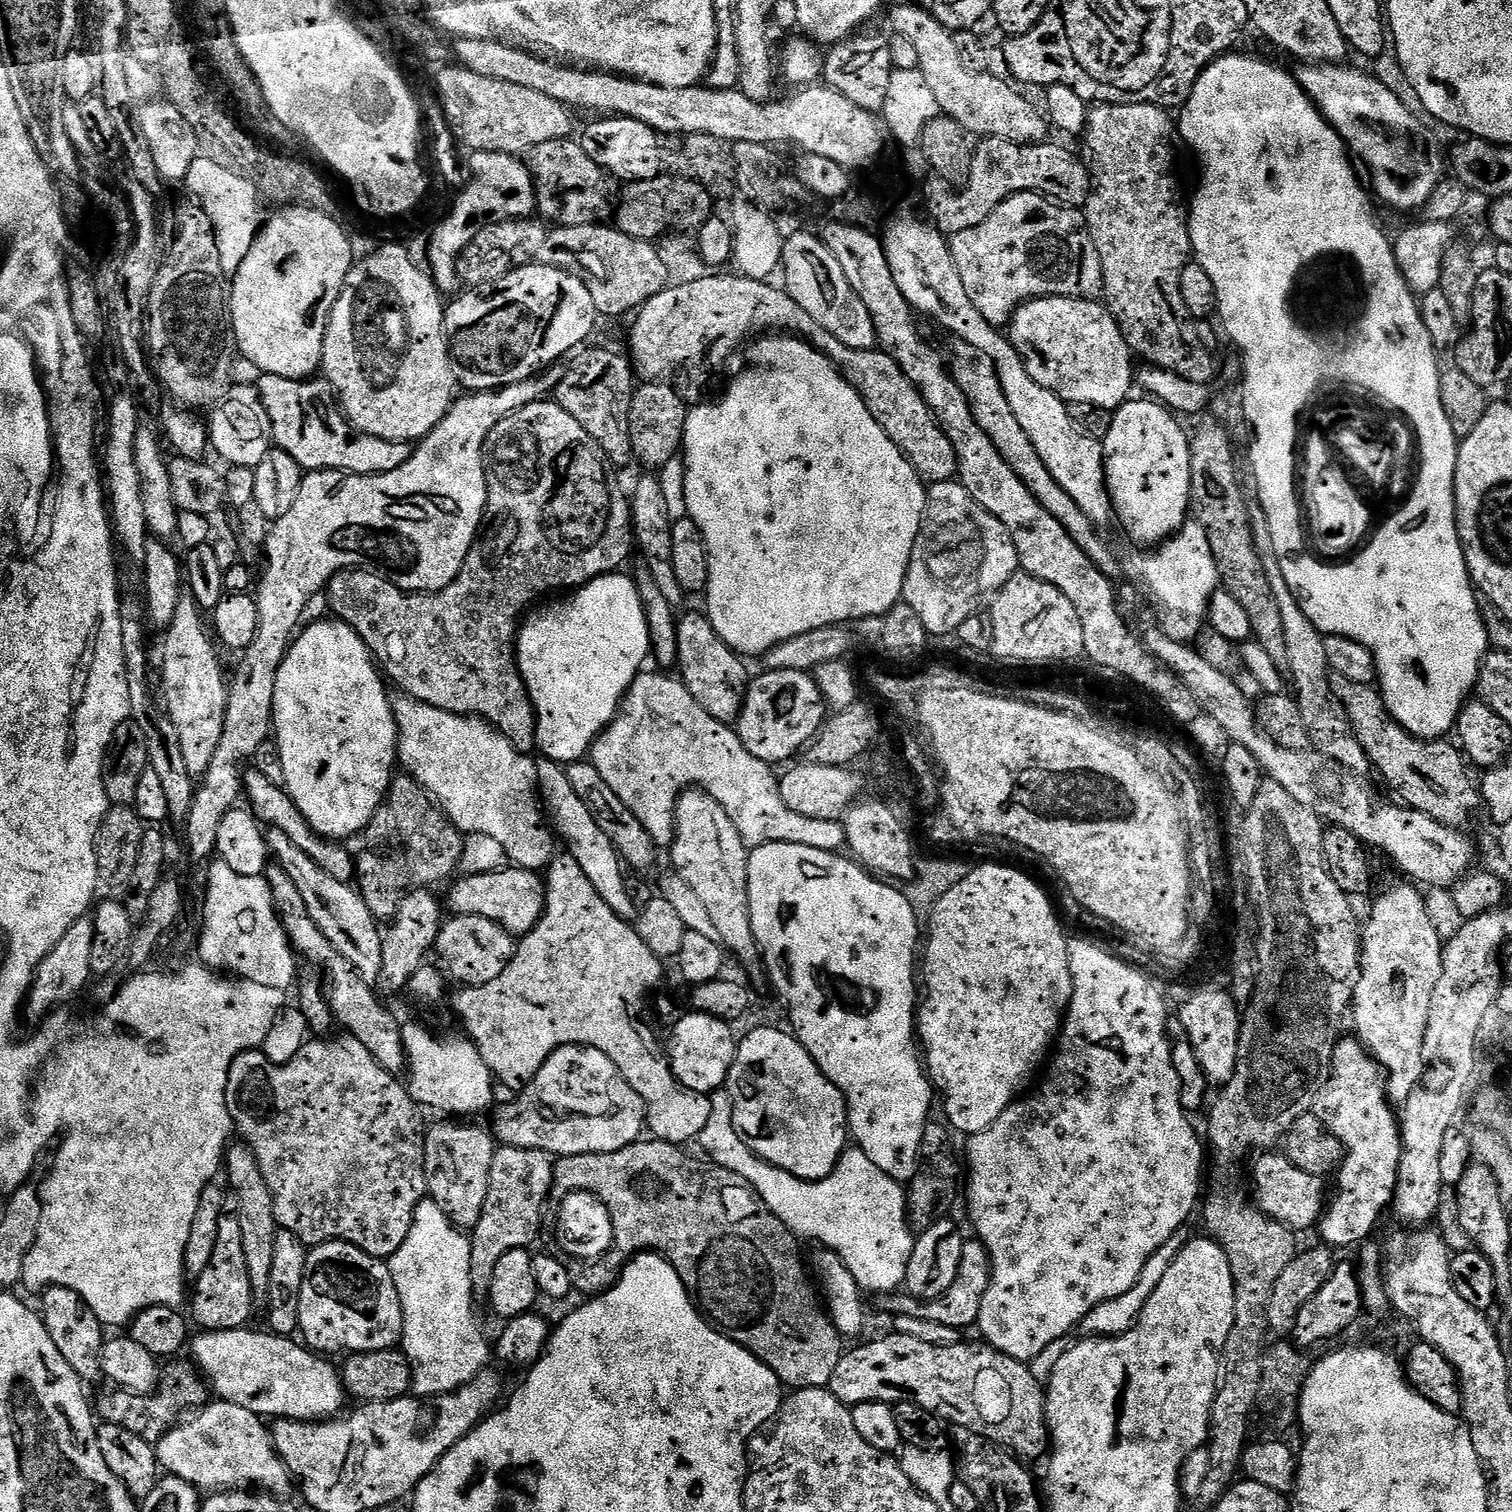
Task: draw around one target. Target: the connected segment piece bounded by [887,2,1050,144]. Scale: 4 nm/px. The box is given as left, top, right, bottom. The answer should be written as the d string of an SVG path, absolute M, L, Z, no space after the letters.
M919 3L896 4L889 7L888 24L895 35L910 38L914 42L914 51L918 53L918 66L938 102L945 117L956 120L964 131L976 138L1002 138L1015 144L1043 144L1049 139L1050 124L1045 113L1040 112L1020 92L1011 88L1007 79L999 80L996 74L974 74L966 70L958 58L954 47L954 35L938 18L934 18Z

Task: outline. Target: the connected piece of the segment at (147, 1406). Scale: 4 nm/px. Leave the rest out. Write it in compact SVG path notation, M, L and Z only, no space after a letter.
M176 1358L163 1369L159 1388L150 1396L138 1396L135 1392L111 1390L98 1404L98 1416L103 1423L122 1426L138 1434L146 1442L157 1445L165 1434L181 1423L189 1414L203 1408L210 1400L210 1385L191 1359Z

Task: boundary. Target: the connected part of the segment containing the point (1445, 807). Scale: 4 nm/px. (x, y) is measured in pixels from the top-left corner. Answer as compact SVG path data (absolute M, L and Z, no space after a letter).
M1332 672L1330 690L1334 690L1334 698L1342 702L1346 714L1352 723L1354 734L1368 755L1368 763L1373 769L1380 771L1388 788L1396 792L1395 799L1401 805L1426 814L1444 824L1448 828L1463 829L1464 823L1472 816L1472 811L1482 804L1482 797L1477 785L1468 777L1469 765L1466 757L1455 743L1444 744L1443 739L1422 740L1410 734L1392 717L1379 687L1362 682L1352 682L1342 674Z

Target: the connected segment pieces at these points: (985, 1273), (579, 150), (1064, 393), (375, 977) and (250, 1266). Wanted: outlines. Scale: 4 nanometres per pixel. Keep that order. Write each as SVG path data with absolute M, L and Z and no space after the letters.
M972 1238L965 1243L964 1260L960 1263L958 1278L954 1278L954 1286L946 1290L936 1300L918 1300L907 1294L888 1294L883 1297L884 1308L892 1312L893 1317L909 1316L910 1318L926 1318L930 1322L938 1322L942 1326L954 1326L961 1330L975 1325L980 1318L982 1298L992 1281L992 1259L988 1257L986 1246L979 1239Z
M569 138L544 142L527 157L526 167L536 187L537 213L545 221L562 228L608 224L616 214L618 181L586 154L583 143L574 141Z
M1041 296L1016 309L1011 321L1010 339L1024 360L1026 370L1038 386L1042 386L1071 406L1088 403L1094 408L1115 410L1133 395L1134 353L1118 326L1115 316L1103 303L1096 300L1081 300L1078 296Z
M268 828L266 835L271 859L280 864L286 874L290 874L294 886L298 886L298 894L302 894L302 900L310 910L310 918L314 918L322 934L326 934L330 946L334 946L334 950L338 950L338 954L342 954L342 958L346 958L350 966L354 966L363 980L379 981L382 976L380 967L384 949L382 928L374 914L370 914L370 906L366 906L359 891L351 883L338 882L338 878L326 874L326 870L322 870L322 866L318 866L318 862L314 862L310 854L296 846L288 835L282 834L282 830Z
M243 1142L229 1143L228 1150L224 1153L222 1172L225 1177L228 1175L227 1187L230 1192L232 1187L232 1192L236 1195L234 1214L238 1218L238 1226L242 1226L242 1251L246 1254L246 1270L250 1270L252 1299L256 1302L267 1301L270 1270L274 1263L274 1238L278 1231L270 1186L266 1186L266 1178L262 1178L262 1166L258 1166L254 1150Z

